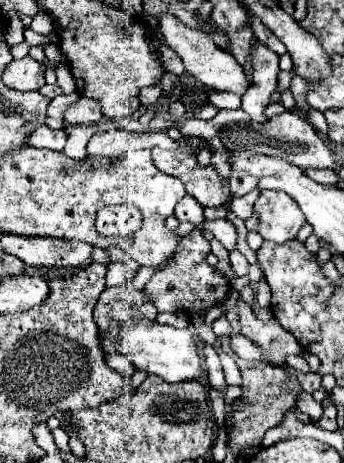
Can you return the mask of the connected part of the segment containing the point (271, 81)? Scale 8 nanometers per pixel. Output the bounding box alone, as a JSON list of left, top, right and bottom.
[242,38,280,122]

